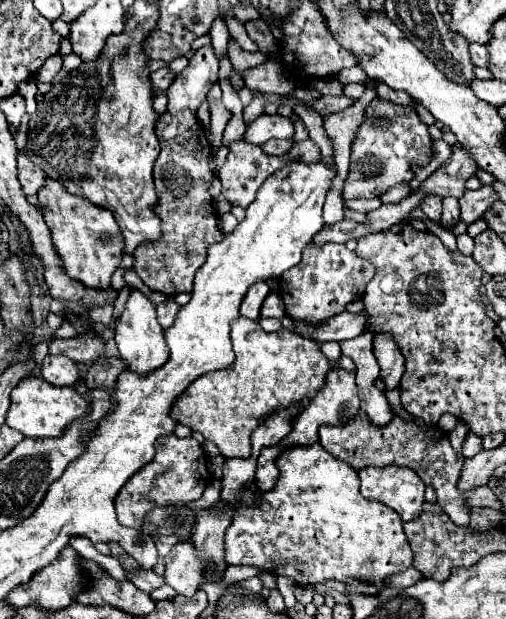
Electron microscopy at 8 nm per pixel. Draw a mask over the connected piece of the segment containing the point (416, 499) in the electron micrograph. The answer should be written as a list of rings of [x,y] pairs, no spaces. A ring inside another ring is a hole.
[[[367,466],[359,470],[361,494],[393,508],[403,522],[417,520],[425,502],[425,484],[405,466]]]

